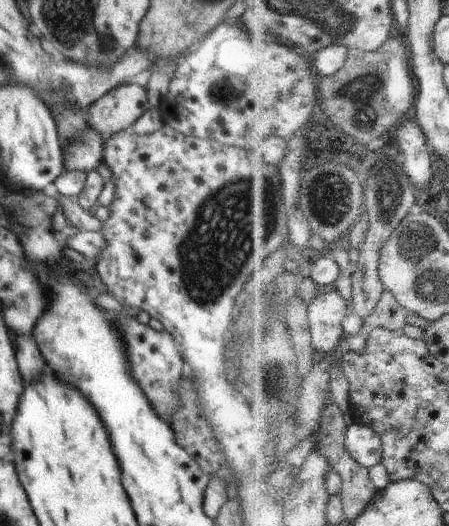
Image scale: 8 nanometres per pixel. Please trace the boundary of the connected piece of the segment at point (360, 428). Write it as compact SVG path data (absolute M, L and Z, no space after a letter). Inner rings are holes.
M351 425L345 444L352 457L366 467L374 468L384 459L383 437L371 425Z

